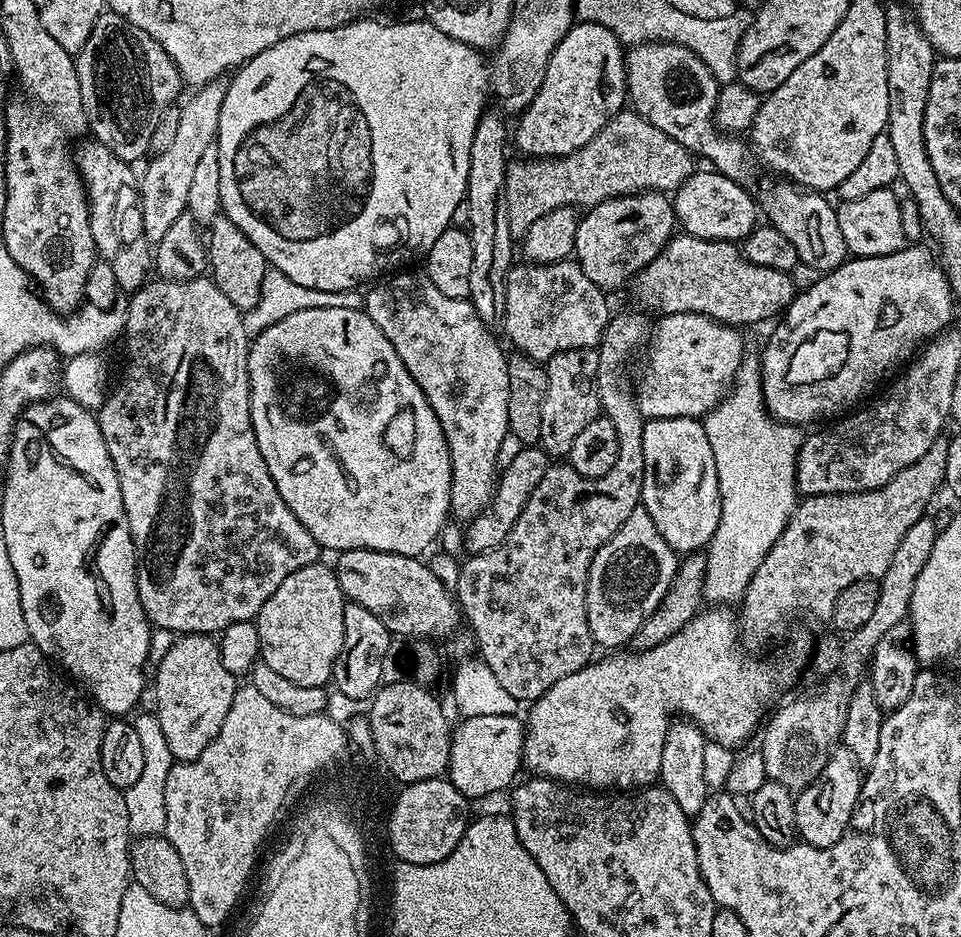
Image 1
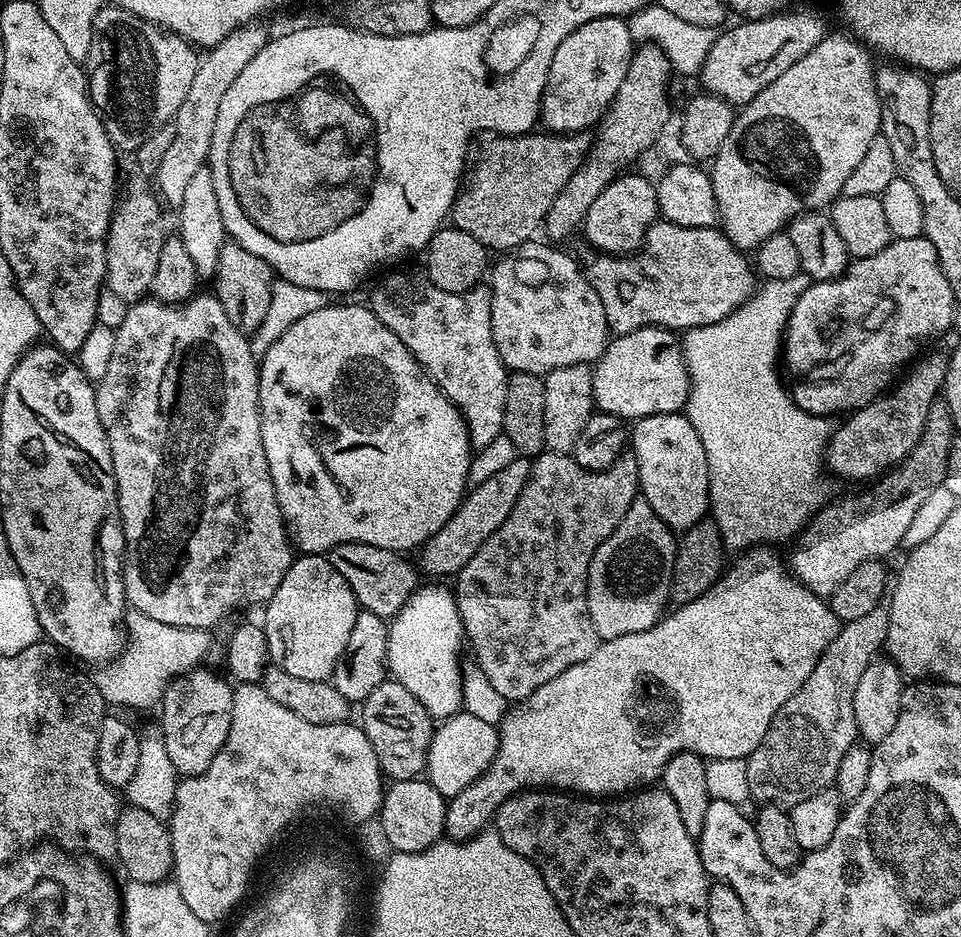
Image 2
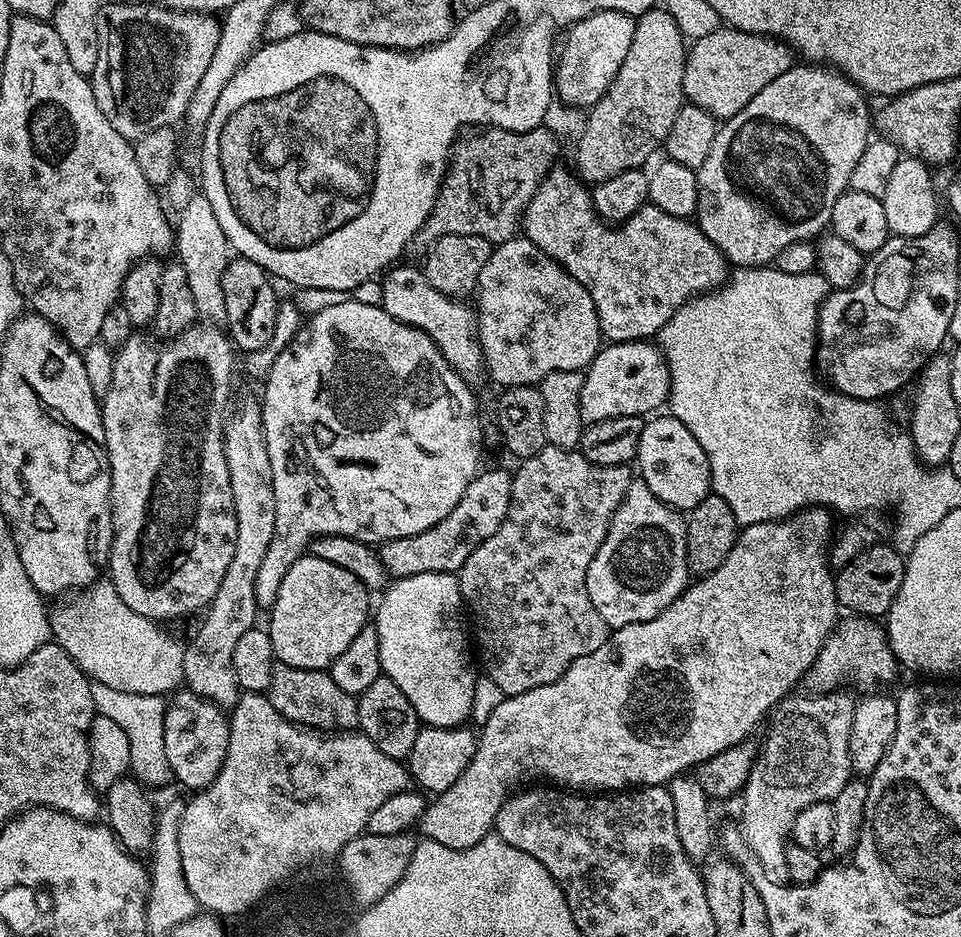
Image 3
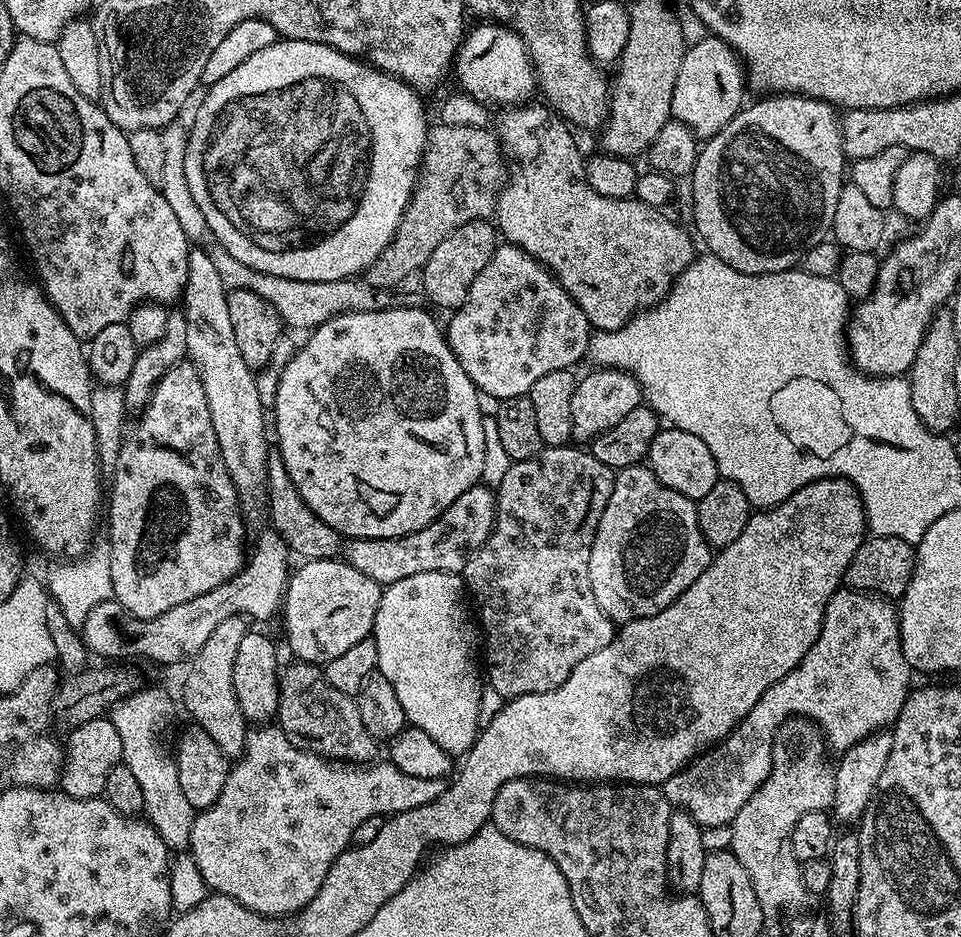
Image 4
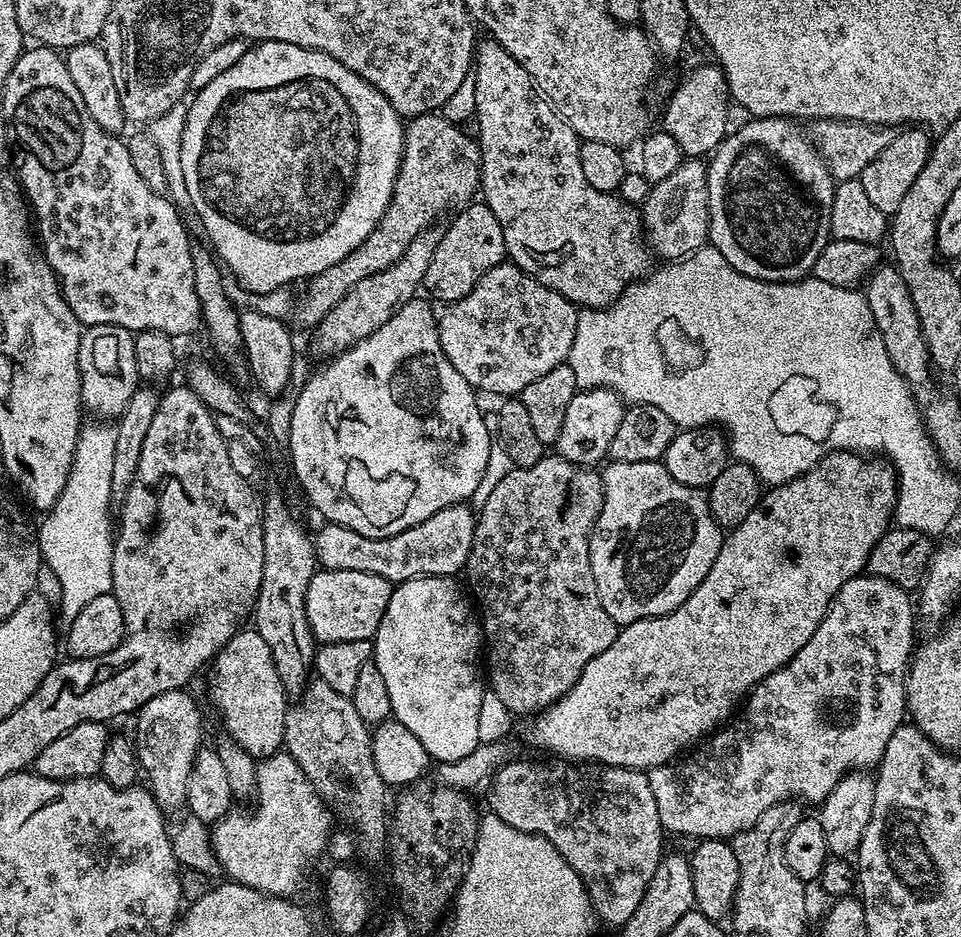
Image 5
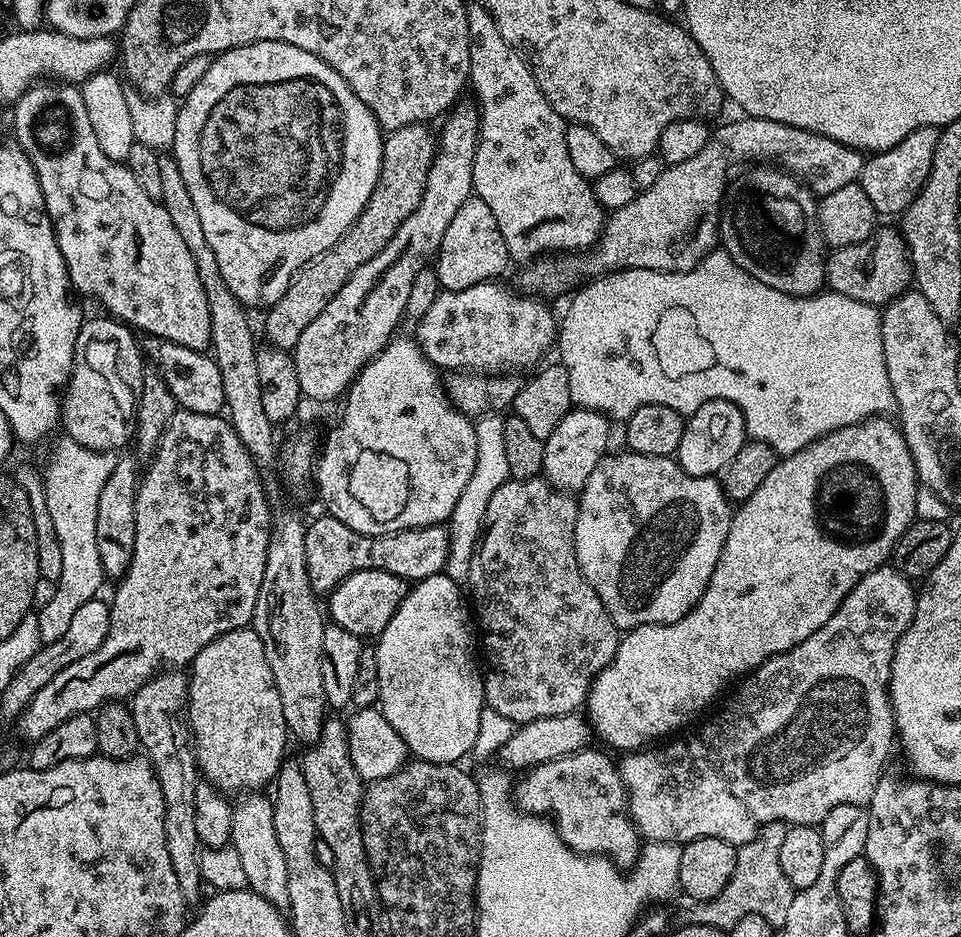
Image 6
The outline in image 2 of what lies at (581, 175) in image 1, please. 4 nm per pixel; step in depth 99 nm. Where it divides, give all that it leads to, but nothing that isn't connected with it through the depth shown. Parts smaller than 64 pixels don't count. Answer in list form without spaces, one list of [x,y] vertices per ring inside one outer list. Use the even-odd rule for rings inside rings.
[[[533,130],[522,136],[506,136],[501,135],[488,149],[484,152],[484,157],[476,164],[476,169],[467,177],[466,186],[461,187],[460,191],[456,193],[456,201],[452,203],[452,211],[450,213],[450,220],[455,227],[466,230],[470,234],[474,234],[474,238],[478,238],[478,242],[482,242],[484,247],[496,254],[508,254],[513,250],[522,247],[533,239],[535,232],[541,231],[546,214],[550,210],[550,206],[554,202],[554,198],[558,198],[558,194],[562,190],[562,186],[566,186],[566,182],[570,182],[570,178],[580,169],[581,164],[584,163],[584,158],[588,154],[589,148],[592,146],[594,139],[591,131],[573,132],[571,134],[553,134],[547,130]]]

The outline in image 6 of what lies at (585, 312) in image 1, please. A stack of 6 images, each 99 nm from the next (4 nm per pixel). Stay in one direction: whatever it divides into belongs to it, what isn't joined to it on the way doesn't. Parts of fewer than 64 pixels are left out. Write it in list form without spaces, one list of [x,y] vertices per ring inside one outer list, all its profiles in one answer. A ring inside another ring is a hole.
[[[500,282],[475,284],[457,292],[442,290],[430,308],[419,313],[414,339],[437,369],[516,374],[519,368],[539,365],[548,347],[557,343],[558,316],[544,304],[535,296],[507,292]]]

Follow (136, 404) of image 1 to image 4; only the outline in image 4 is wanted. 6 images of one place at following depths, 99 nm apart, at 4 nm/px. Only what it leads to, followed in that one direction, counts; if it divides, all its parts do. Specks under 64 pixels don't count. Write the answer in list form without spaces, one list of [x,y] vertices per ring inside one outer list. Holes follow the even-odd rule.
[[[191,362],[174,365],[158,382],[150,402],[139,413],[140,424],[131,425],[116,456],[112,497],[107,497],[108,553],[112,594],[131,616],[140,620],[166,614],[178,602],[190,602],[214,586],[231,580],[246,563],[242,505],[236,487],[220,456],[214,426],[208,420],[206,390]]]

